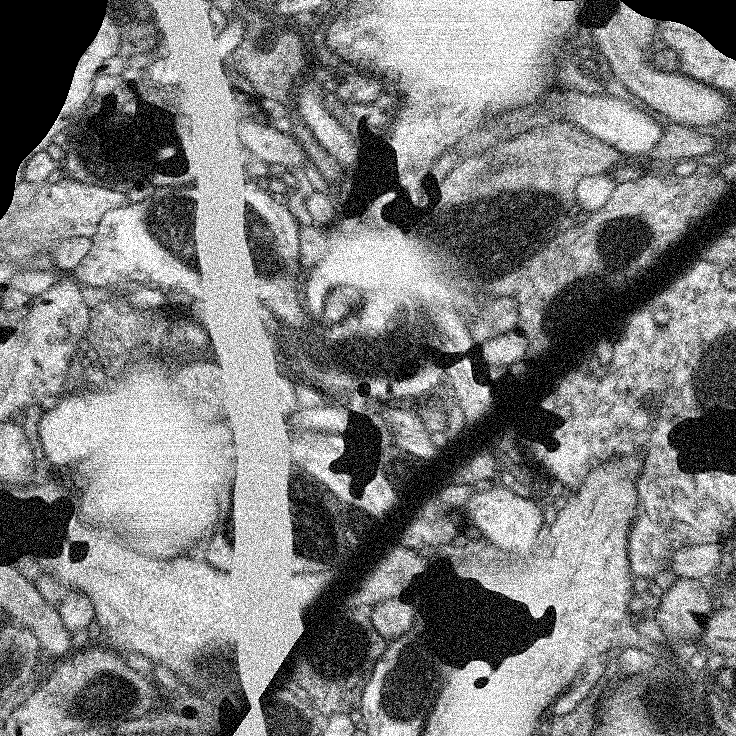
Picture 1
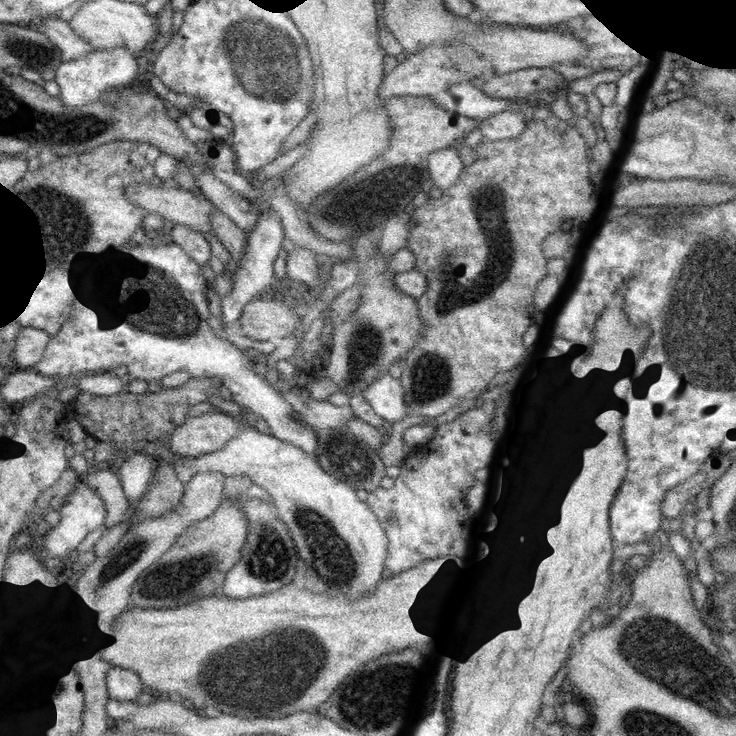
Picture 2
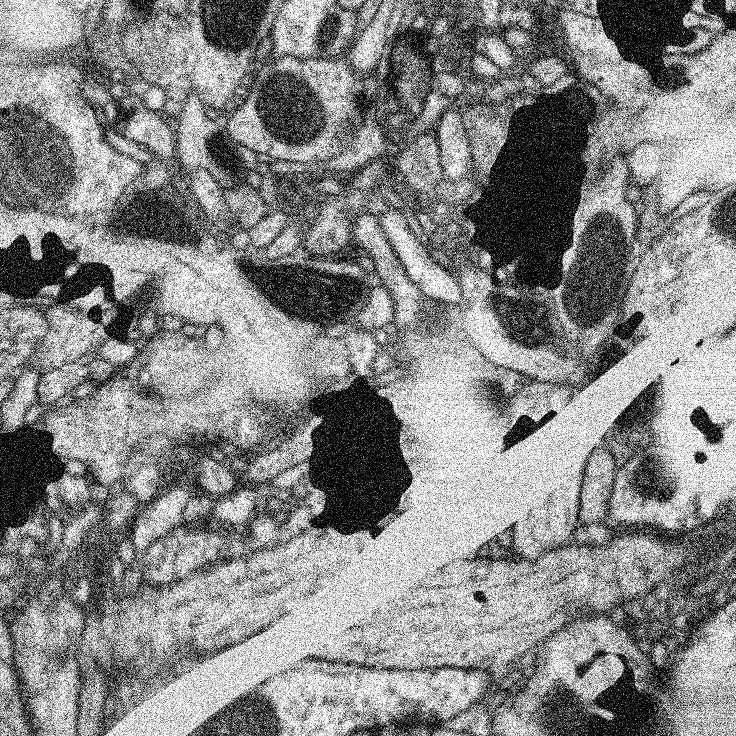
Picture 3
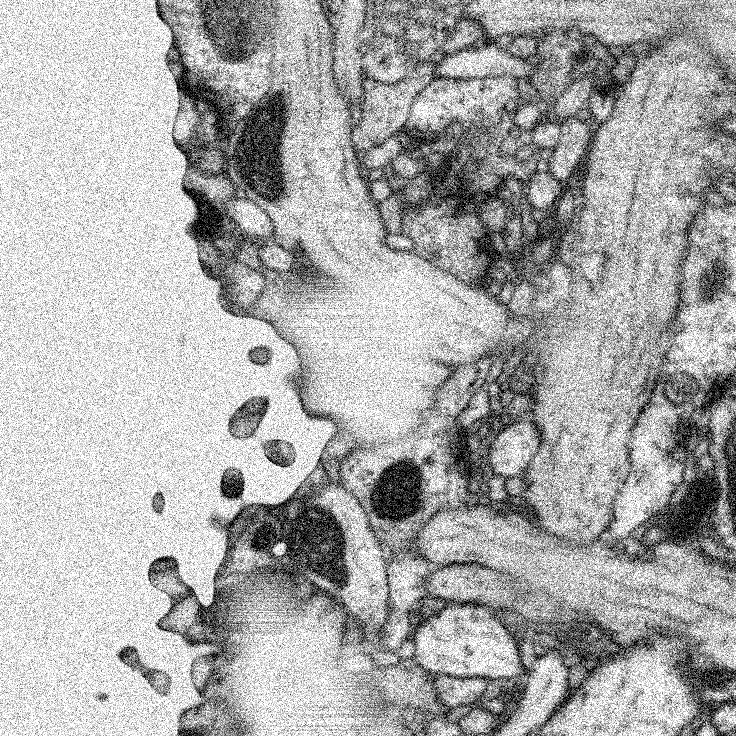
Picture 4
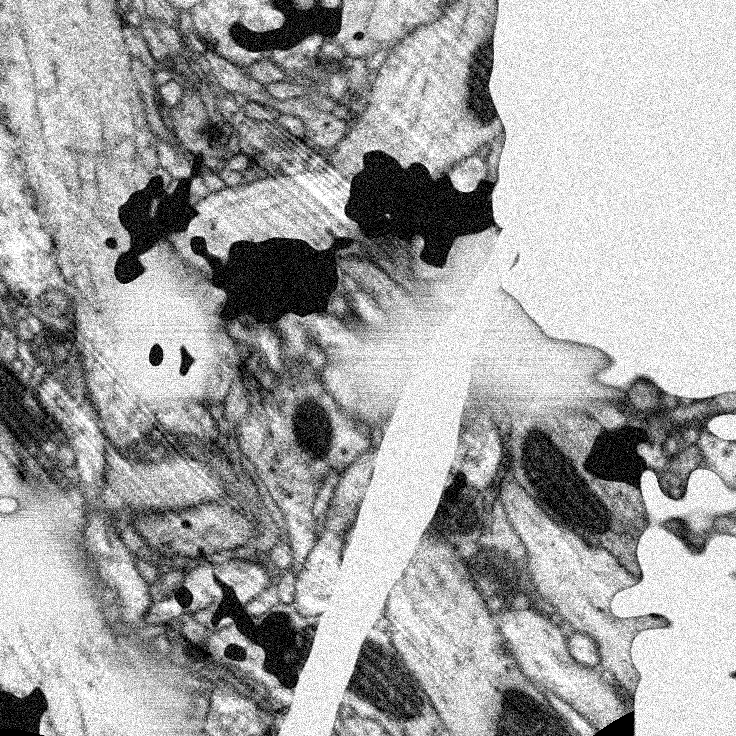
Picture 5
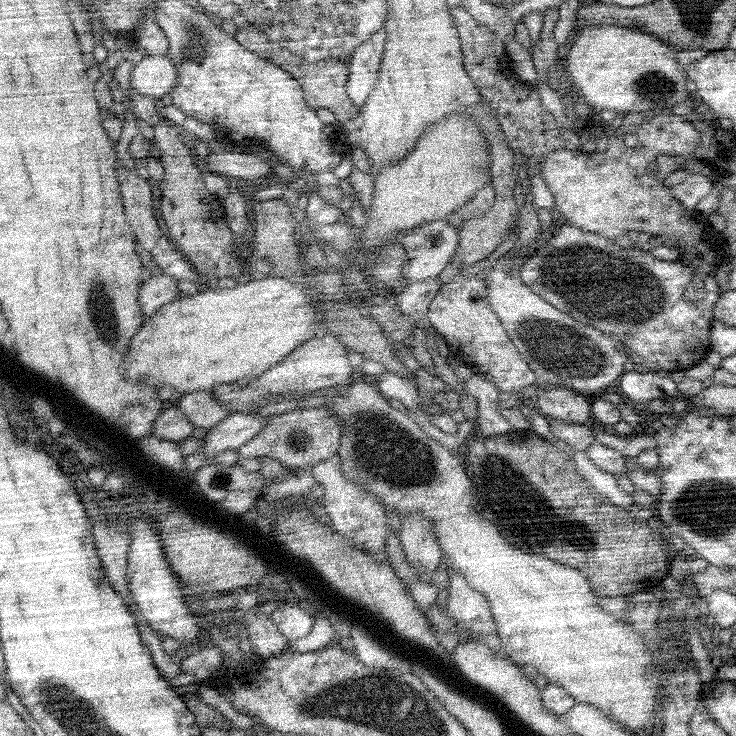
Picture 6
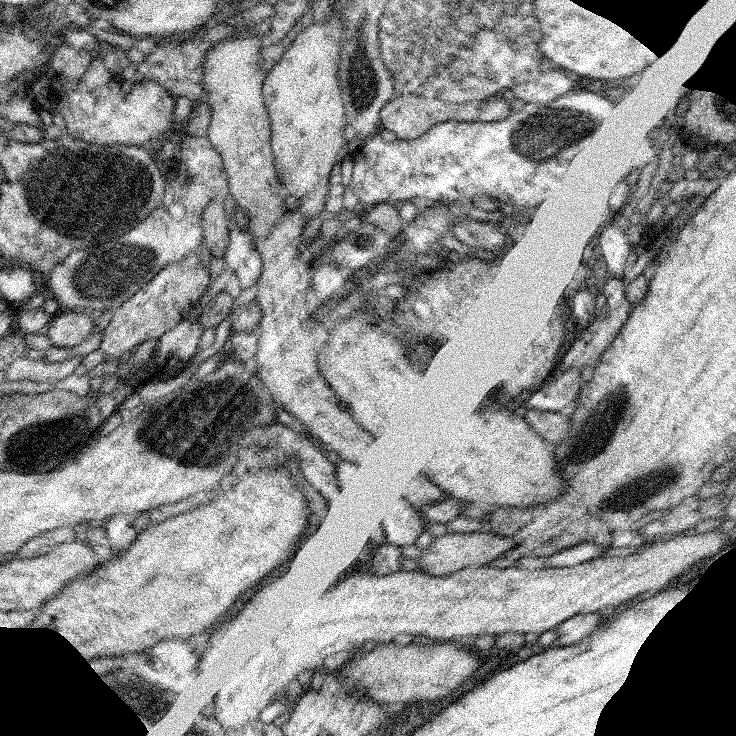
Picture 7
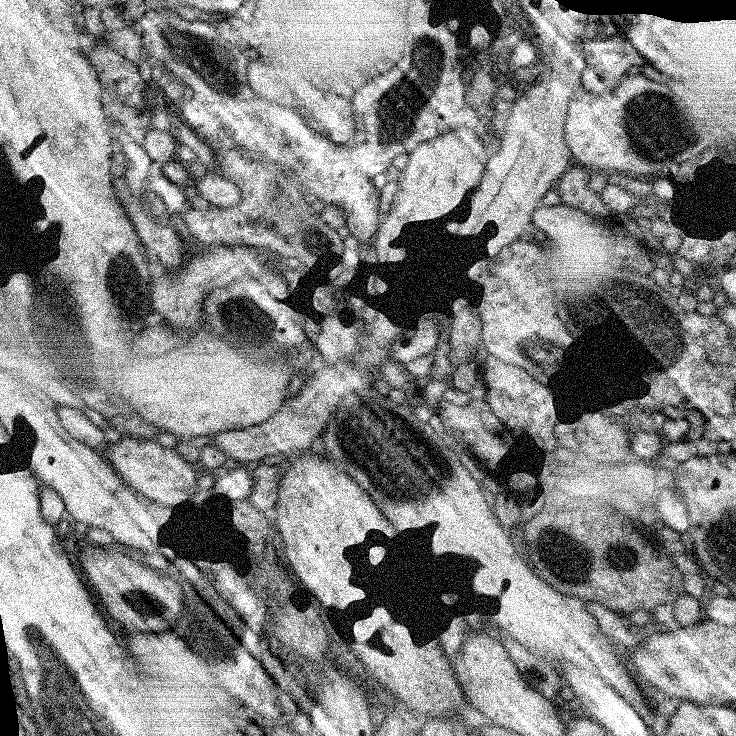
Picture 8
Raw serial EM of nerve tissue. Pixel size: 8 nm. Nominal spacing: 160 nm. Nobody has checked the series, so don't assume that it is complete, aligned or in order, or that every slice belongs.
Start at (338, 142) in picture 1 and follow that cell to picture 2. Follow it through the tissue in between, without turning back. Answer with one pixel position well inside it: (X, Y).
(227, 201)

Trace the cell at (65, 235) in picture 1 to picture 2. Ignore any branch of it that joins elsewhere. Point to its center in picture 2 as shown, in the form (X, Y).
(41, 304)

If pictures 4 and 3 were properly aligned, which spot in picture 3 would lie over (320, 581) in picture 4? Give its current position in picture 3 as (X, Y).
(573, 335)

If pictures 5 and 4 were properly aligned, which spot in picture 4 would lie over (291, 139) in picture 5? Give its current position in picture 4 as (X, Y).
(438, 228)

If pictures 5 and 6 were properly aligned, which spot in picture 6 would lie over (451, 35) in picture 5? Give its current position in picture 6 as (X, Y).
(445, 112)

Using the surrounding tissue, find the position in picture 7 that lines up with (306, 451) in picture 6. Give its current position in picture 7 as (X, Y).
(253, 457)

